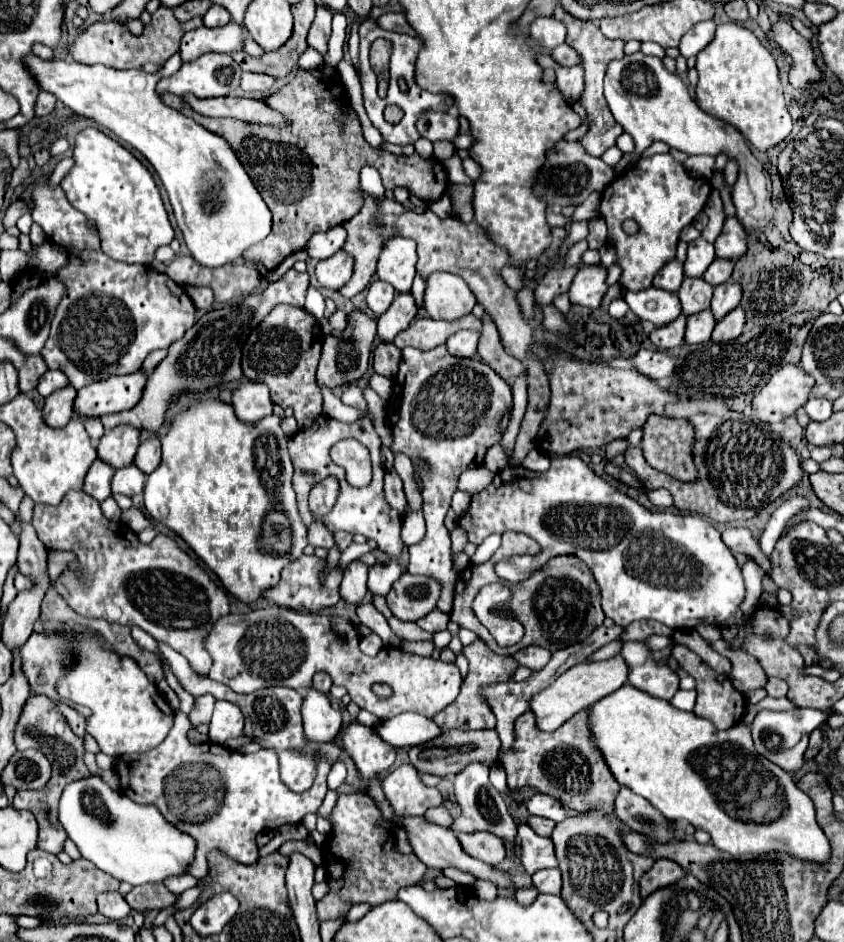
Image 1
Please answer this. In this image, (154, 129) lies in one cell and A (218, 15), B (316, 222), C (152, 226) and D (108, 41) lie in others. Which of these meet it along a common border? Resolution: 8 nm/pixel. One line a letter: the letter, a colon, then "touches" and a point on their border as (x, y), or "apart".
A: apart
B: touches (237, 157)
C: touches (97, 125)
D: touches (122, 69)

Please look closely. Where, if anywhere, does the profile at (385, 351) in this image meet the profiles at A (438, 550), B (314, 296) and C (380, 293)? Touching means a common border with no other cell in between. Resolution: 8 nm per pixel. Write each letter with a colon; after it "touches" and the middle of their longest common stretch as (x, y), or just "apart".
A: touches (399, 364)
B: apart
C: apart

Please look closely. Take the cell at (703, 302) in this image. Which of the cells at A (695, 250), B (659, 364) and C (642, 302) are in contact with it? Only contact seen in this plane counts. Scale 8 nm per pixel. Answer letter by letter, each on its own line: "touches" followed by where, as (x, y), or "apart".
A: touches (693, 277)
B: apart
C: touches (680, 303)

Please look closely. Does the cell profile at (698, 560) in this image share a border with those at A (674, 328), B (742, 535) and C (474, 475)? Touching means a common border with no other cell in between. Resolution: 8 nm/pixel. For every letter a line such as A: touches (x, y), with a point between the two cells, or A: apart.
A: apart
B: touches (725, 543)
C: touches (485, 488)

